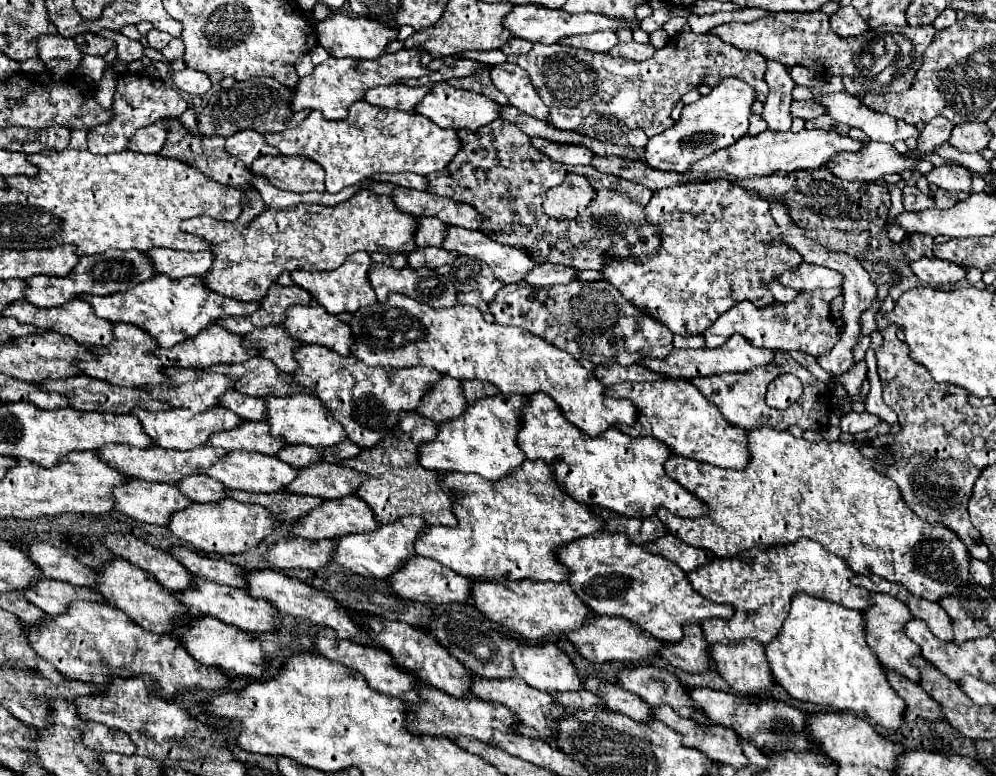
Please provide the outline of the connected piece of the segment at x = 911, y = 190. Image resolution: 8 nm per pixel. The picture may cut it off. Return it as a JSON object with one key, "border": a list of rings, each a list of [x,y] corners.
{"border":[[[904,187],[902,189],[904,193],[904,209],[906,211],[924,211],[924,209],[930,209],[934,207],[934,199],[924,195],[918,187]]]}

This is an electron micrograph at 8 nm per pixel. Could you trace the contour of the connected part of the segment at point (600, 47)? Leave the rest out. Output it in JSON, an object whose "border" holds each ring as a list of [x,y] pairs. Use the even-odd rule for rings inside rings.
{"border":[[[598,31],[598,33],[590,33],[590,35],[576,35],[576,37],[564,37],[564,41],[558,41],[558,43],[564,43],[568,47],[576,47],[576,49],[588,49],[588,51],[594,51],[594,53],[608,53],[616,43],[618,43],[618,37],[614,31]]]}

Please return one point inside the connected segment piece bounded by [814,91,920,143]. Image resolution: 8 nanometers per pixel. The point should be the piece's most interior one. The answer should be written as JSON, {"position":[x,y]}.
{"position":[844,108]}

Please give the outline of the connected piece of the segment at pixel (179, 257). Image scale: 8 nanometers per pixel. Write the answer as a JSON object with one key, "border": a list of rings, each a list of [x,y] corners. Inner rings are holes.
{"border":[[[156,247],[150,251],[144,251],[144,255],[156,265],[158,273],[164,273],[172,279],[178,277],[202,277],[212,267],[212,251],[198,251],[198,253],[186,253],[186,251],[174,251]]]}

